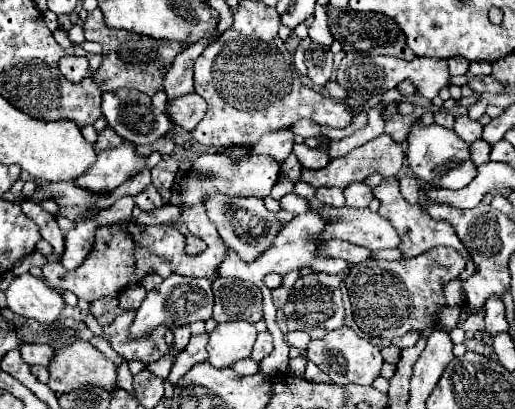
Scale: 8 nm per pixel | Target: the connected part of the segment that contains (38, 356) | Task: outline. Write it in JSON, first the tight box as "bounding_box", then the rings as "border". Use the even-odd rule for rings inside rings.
{"bounding_box":[21,343,53,365],"border":[[[25,343],[21,345],[21,357],[29,365],[47,365],[53,357],[51,345],[39,345],[39,343]]]}

